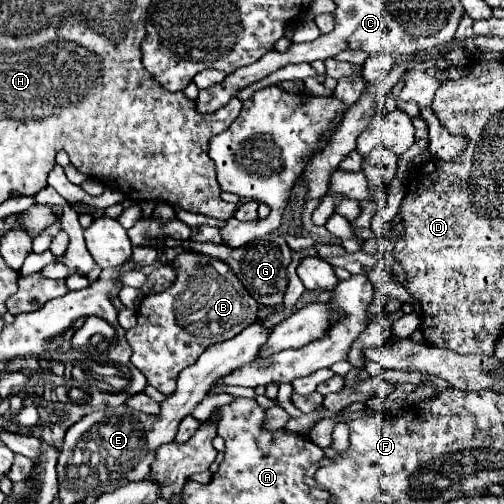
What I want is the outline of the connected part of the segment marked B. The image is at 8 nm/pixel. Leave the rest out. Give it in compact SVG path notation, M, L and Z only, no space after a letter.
M186 250L176 254L170 266L176 272L174 284L162 292L146 294L136 310L138 324L126 332L126 340L132 348L132 362L138 366L138 370L142 370L148 386L154 386L166 396L174 394L180 370L194 364L208 346L230 340L232 336L254 324L254 320L258 318L258 302L246 292L246 288L242 288L242 282L238 282L234 270L224 260L214 260L212 256L206 256L202 252Z

